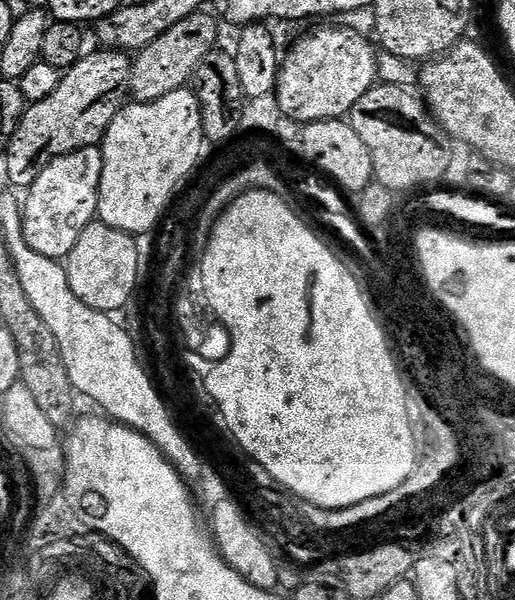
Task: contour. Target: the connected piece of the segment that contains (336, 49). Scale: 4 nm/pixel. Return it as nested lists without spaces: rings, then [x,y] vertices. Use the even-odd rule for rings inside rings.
[[[356,28],[314,29],[286,52],[281,61],[274,93],[279,113],[296,120],[301,126],[347,117],[354,102],[378,83],[376,52],[377,45]]]

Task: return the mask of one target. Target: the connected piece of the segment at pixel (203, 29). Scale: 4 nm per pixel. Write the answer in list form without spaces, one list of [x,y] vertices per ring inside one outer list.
[[[204,10],[195,12],[190,18],[170,26],[170,30],[166,30],[166,34],[162,34],[162,38],[154,38],[154,42],[150,42],[150,46],[135,53],[132,60],[132,83],[130,85],[130,96],[133,101],[145,104],[154,102],[158,98],[166,98],[166,94],[185,87],[195,77],[197,66],[202,62],[202,58],[206,58],[206,54],[214,51],[217,47],[216,39],[220,36],[220,28],[216,25],[215,18],[207,16],[206,13],[207,11]]]

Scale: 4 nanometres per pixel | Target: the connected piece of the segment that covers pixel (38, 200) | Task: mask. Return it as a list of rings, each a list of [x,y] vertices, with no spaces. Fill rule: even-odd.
[[[96,146],[71,152],[62,158],[54,158],[54,162],[50,162],[42,170],[42,174],[38,174],[32,187],[27,189],[28,201],[25,199],[22,204],[24,233],[30,250],[38,250],[38,254],[51,260],[63,261],[67,258],[70,250],[74,250],[74,245],[78,243],[82,230],[86,230],[86,226],[90,226],[97,219],[96,207],[100,201],[101,178],[102,151]]]

